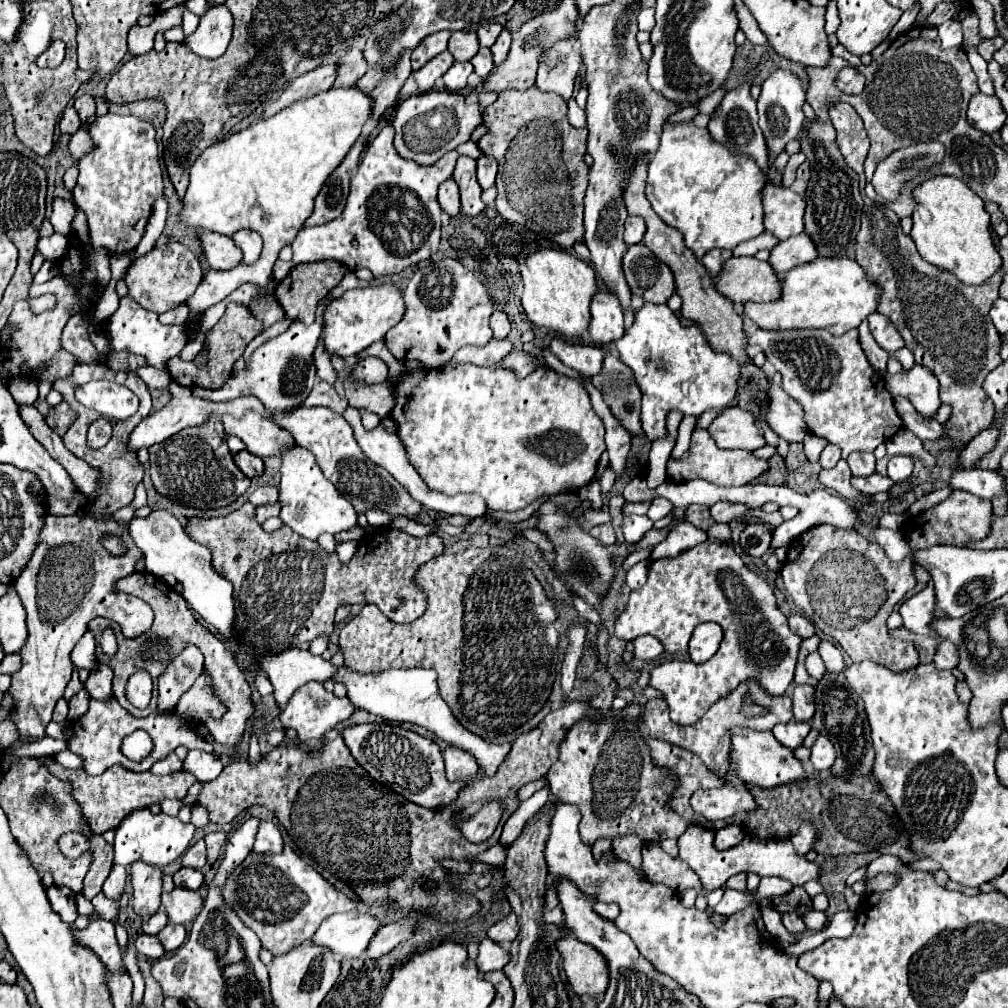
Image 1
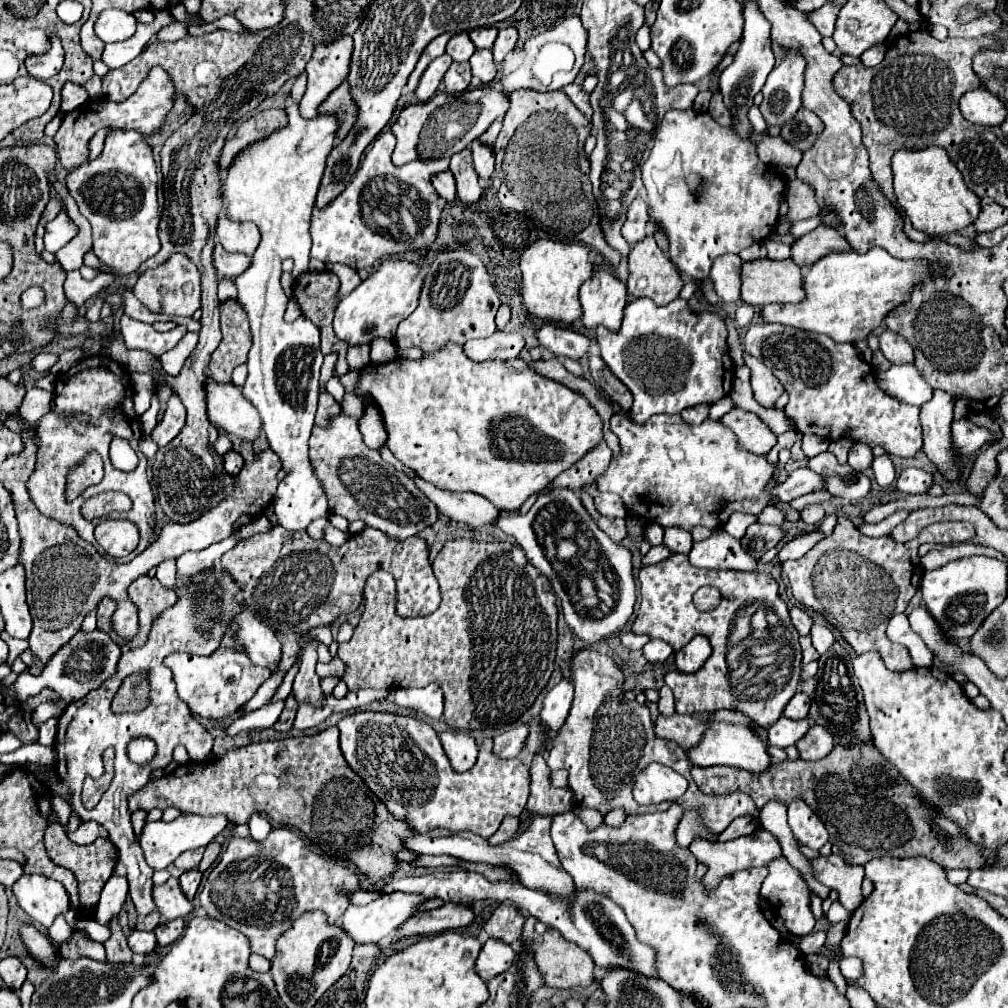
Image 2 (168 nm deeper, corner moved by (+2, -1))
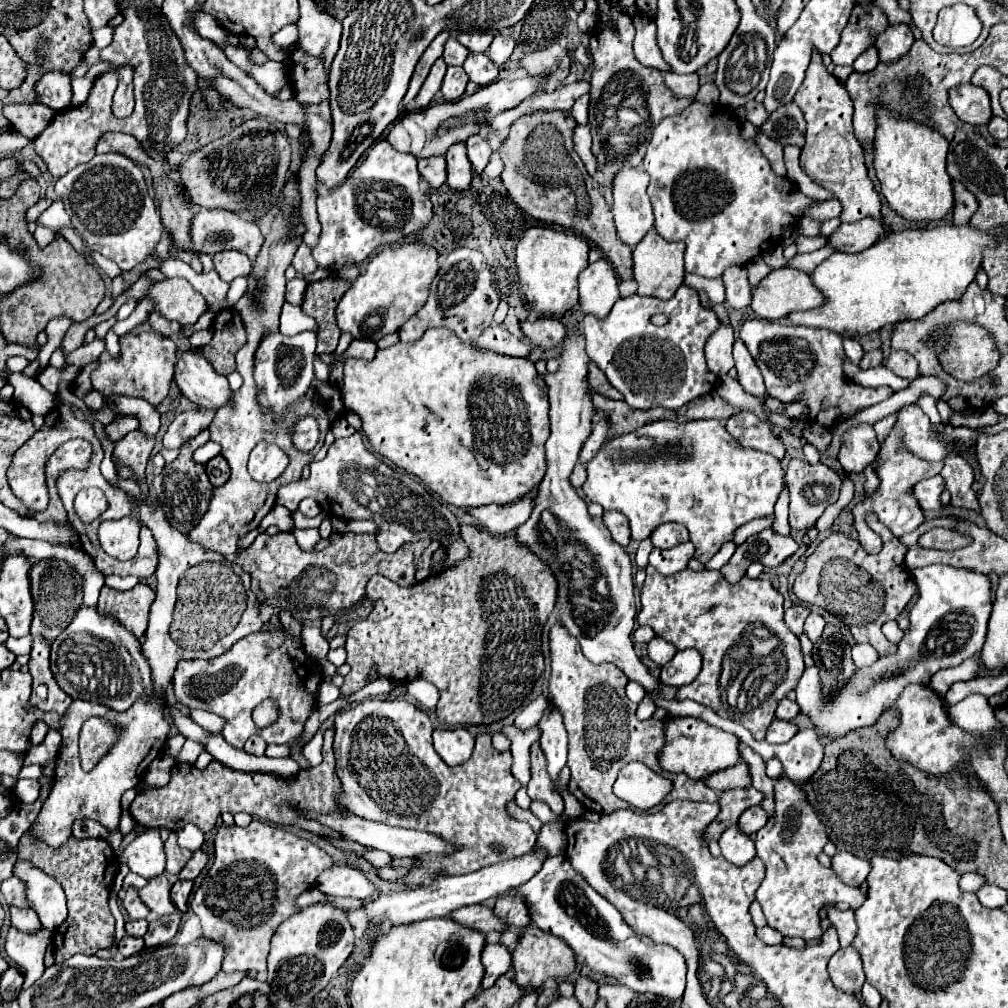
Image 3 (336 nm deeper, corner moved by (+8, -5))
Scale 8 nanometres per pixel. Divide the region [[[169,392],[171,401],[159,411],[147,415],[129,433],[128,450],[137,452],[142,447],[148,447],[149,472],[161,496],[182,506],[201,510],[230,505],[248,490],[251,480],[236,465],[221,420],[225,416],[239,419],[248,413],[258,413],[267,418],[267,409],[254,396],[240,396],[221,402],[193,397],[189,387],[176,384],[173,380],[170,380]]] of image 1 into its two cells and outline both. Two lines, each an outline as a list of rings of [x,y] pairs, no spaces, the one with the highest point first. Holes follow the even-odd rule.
[[[170,380],[169,392],[171,394],[171,401],[159,411],[147,415],[147,417],[129,433],[127,440],[128,450],[137,452],[139,449],[142,449],[142,447],[150,448],[152,445],[155,445],[155,443],[162,443],[188,427],[199,427],[211,418],[222,420],[225,416],[231,416],[239,419],[247,416],[248,413],[258,413],[264,418],[269,416],[264,404],[254,396],[240,396],[231,399],[231,401],[215,402],[193,397],[189,387],[176,384],[176,381],[173,380]]]
[[[211,418],[199,427],[188,427],[162,443],[148,448],[152,483],[157,493],[201,510],[230,505],[245,493],[251,480],[236,465],[234,454],[228,448],[227,434],[221,420]]]

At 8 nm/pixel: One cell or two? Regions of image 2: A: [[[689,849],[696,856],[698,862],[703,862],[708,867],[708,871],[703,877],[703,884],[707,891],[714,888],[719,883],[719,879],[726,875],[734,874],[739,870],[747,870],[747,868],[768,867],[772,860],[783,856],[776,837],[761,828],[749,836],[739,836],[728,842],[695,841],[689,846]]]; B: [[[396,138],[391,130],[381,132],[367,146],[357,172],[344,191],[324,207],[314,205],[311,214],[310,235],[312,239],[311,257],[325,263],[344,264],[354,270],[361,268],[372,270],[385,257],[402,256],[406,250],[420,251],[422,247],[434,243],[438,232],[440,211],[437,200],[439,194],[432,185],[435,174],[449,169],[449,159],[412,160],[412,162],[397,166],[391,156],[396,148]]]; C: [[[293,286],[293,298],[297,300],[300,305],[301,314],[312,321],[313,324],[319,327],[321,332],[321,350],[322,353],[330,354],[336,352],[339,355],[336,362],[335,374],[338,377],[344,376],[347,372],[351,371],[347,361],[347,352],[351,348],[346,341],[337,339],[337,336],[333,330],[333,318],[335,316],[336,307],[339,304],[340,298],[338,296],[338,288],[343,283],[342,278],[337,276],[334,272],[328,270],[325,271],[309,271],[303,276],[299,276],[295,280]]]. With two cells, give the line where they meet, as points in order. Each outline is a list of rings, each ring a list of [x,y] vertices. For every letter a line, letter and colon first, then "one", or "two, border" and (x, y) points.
A: one
B: one
C: one

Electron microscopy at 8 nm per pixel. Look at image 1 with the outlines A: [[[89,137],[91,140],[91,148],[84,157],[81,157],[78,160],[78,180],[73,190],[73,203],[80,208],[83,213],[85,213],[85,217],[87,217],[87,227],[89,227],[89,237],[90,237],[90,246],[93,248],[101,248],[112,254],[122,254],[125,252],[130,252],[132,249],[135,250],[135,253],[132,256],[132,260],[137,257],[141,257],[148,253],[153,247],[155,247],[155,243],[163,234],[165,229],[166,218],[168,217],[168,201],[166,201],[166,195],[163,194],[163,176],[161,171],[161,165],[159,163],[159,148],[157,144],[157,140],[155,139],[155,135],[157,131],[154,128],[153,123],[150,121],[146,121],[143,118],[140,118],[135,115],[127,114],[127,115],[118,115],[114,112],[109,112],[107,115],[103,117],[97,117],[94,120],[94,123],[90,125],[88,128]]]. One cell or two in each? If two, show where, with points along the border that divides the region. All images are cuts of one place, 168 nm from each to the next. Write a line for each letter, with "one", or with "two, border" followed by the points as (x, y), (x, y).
A: two, border (162, 193), (151, 207), (144, 232), (134, 247), (135, 249)

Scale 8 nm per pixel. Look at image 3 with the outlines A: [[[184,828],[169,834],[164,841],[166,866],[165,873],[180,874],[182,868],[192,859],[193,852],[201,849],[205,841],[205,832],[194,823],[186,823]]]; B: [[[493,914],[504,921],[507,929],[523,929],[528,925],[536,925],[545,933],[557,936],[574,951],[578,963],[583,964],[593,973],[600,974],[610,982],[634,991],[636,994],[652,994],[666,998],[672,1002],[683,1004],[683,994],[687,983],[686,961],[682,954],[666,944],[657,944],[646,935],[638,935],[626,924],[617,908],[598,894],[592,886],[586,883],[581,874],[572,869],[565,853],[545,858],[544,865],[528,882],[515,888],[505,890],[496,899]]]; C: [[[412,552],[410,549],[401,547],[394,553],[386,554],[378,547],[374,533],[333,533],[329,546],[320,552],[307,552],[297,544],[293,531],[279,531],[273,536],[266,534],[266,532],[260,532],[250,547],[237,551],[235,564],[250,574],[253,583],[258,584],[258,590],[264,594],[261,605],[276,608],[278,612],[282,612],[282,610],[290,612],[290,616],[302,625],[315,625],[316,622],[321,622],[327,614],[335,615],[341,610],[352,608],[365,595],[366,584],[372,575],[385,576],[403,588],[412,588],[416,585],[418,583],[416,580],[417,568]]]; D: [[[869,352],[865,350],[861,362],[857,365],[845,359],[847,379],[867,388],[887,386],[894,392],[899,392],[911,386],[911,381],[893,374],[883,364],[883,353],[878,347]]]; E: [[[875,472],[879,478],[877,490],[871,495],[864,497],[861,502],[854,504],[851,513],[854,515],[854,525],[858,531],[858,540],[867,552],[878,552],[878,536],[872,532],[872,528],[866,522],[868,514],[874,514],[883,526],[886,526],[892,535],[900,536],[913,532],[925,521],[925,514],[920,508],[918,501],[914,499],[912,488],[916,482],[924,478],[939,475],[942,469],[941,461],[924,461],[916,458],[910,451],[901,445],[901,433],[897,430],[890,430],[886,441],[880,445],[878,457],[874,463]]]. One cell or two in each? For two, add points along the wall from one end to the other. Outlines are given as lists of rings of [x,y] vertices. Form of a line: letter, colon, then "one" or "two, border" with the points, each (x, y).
A: two, border (176, 832), (176, 842), (192, 853)
B: two, border (497, 898), (508, 894), (520, 896), (526, 905), (532, 923)
C: one
D: two, border (859, 364), (862, 368), (883, 364)
E: one

